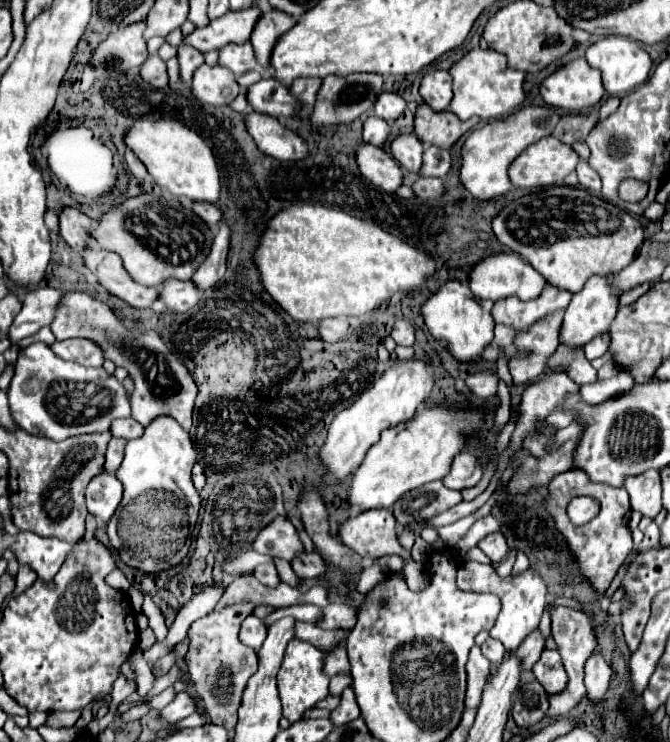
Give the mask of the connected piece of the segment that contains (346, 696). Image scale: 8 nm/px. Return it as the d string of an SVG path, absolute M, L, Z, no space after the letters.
M346 687L346 689L342 691L342 701L340 701L340 705L332 711L330 719L334 721L334 725L344 725L344 723L354 721L358 715L360 715L360 707L358 707L358 703L356 703L356 693L354 693L352 687Z

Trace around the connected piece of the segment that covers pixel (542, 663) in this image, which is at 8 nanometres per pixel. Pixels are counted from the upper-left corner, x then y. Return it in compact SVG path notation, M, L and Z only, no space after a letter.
M544 649L532 673L548 693L558 693L566 687L566 671L562 667L562 657L558 651Z

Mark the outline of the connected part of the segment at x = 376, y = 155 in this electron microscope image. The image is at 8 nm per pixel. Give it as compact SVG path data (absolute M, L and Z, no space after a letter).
M362 143L356 149L356 163L362 175L386 193L396 193L404 183L404 173L400 165L384 149Z

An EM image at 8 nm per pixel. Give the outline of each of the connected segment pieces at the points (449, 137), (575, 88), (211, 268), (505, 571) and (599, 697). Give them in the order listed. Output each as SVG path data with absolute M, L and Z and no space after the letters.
M420 105L414 119L414 133L422 143L450 149L474 123L476 119L460 121L450 111L436 113L428 105Z
M580 57L546 75L540 83L540 95L548 107L578 113L596 107L604 97L604 87L598 69Z
M220 223L218 233L214 237L214 245L212 245L210 255L198 267L198 271L192 275L192 281L194 281L194 285L198 285L198 289L208 291L222 279L222 275L226 271L228 239L230 239L230 229L226 227L226 223Z
M512 549L512 551L508 553L508 557L506 557L498 567L496 567L498 575L500 575L500 577L510 575L510 571L512 571L512 567L514 567L514 561L516 561L516 549Z
M592 653L586 661L586 667L584 667L584 683L588 689L588 697L592 701L598 701L598 703L604 701L610 675L612 675L612 669L604 661L604 657L600 653Z

